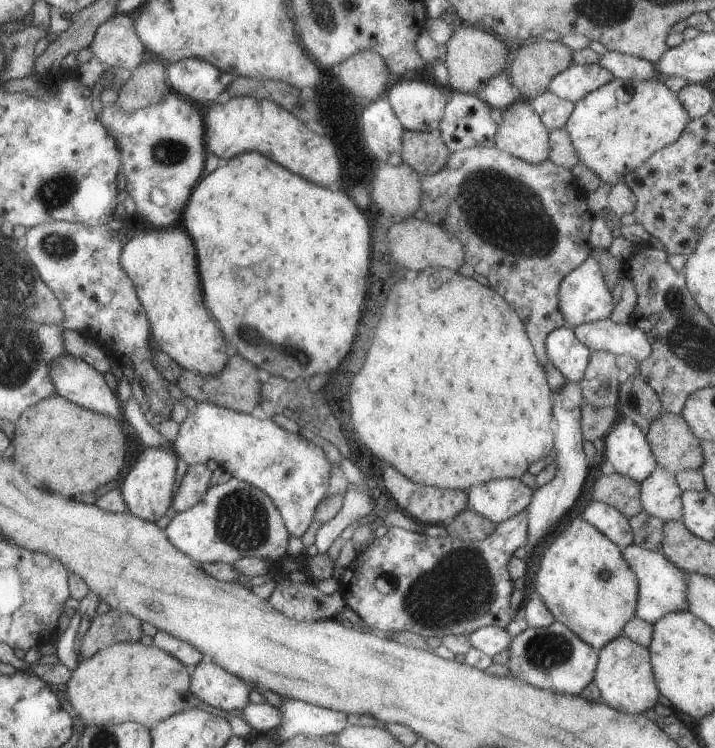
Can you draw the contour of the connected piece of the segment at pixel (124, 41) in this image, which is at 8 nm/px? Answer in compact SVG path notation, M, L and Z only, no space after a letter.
M119 13L104 21L91 42L93 56L108 68L133 71L149 57L130 14Z

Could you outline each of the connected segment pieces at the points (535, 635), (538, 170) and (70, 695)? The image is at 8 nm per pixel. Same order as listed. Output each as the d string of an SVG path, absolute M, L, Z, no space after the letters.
M556 620L549 627L529 626L511 640L509 649L511 657L506 665L513 677L557 693L579 695L594 680L599 661L598 649Z
M497 146L472 147L451 152L447 165L440 172L421 175L421 191L421 209L426 212L427 220L455 234L463 244L465 262L476 274L486 276L494 292L511 304L524 323L537 359L544 368L549 363L546 337L566 325L559 311L559 284L591 255L592 250L589 234L594 213L570 169L556 166L550 159L535 165Z
M140 642L116 643L99 650L89 659L80 659L78 668L72 671L67 686L67 698L85 726L119 725L128 721L137 722L146 728L154 728L161 720L186 709L200 708L199 701L190 692L190 679L194 667L187 667L171 654L155 646Z

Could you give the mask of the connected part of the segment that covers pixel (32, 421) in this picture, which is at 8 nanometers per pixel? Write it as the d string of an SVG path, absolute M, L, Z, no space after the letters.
M54 394L26 408L16 423L15 438L12 442L15 446L14 460L36 484L48 486L58 494L78 496L94 492L96 488L106 486L124 470L126 449L129 446L128 428L124 421L94 412Z

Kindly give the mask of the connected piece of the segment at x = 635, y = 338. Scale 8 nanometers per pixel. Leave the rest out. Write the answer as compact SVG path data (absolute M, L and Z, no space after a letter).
M608 318L584 323L572 329L576 338L592 353L608 351L616 356L630 355L641 362L652 352L646 333L629 323L614 323Z

